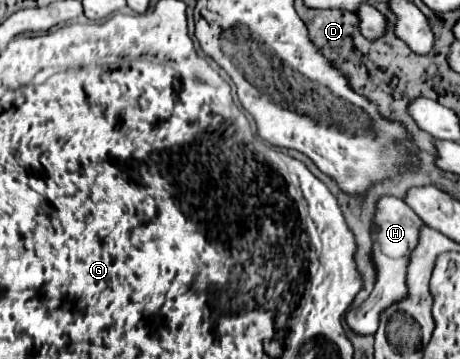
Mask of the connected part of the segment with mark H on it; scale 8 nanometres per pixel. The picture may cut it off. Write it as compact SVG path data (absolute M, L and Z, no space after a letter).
M383 195L375 205L373 225L375 227L373 227L373 235L371 235L371 243L373 243L371 259L373 259L373 265L377 271L377 279L375 279L371 295L359 307L351 307L345 315L349 329L353 329L357 335L373 335L379 325L379 313L383 309L387 309L389 305L407 297L405 273L407 273L409 253L417 245L417 235L419 235L419 229L423 227L423 221L401 199Z

